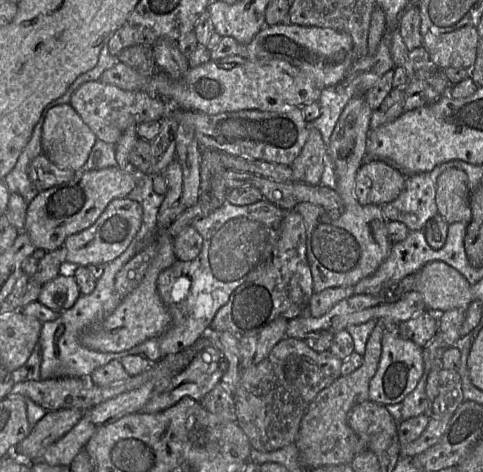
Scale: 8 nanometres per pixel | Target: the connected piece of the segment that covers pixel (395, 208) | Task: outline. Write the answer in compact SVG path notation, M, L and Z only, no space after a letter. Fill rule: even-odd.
M445 162L429 172L407 175L399 196L380 206L385 218L405 224L410 231L424 230L427 221L438 214L437 180L447 169L448 162Z

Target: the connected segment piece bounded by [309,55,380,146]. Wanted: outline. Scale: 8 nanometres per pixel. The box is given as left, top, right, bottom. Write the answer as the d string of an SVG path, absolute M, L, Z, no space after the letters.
M366 55L354 60L339 83L321 91L318 100L320 115L309 124L321 132L327 146L337 121L349 100L354 96L364 95L379 78L374 71L374 57Z

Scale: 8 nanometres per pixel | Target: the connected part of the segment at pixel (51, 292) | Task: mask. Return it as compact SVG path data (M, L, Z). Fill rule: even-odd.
M71 268L61 271L55 278L41 285L38 301L61 314L71 308L81 295Z

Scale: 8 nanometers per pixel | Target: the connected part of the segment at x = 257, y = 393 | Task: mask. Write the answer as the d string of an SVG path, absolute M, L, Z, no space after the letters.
M285 337L260 363L243 369L234 394L236 423L249 439L254 450L271 452L290 443L296 443L300 425L310 403L324 388L341 376L343 361L329 350L316 352L305 340Z

